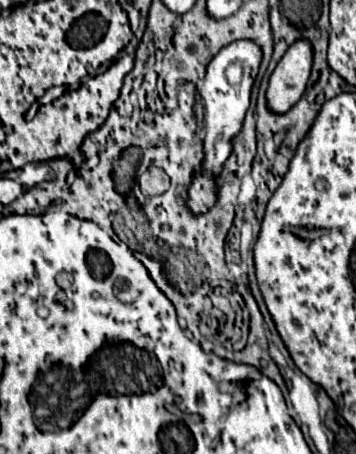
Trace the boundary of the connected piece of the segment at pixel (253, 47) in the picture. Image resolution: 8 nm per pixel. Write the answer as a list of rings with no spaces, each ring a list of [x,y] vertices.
[[[236,40],[224,46],[206,68],[206,78],[200,90],[200,96],[206,108],[206,136],[204,136],[206,158],[204,158],[204,172],[200,176],[194,176],[190,190],[188,190],[192,212],[206,212],[216,202],[212,176],[220,172],[220,164],[224,164],[224,160],[230,156],[230,150],[232,150],[230,140],[242,128],[244,114],[250,106],[250,90],[256,80],[260,62],[262,62],[262,48],[256,42]]]

